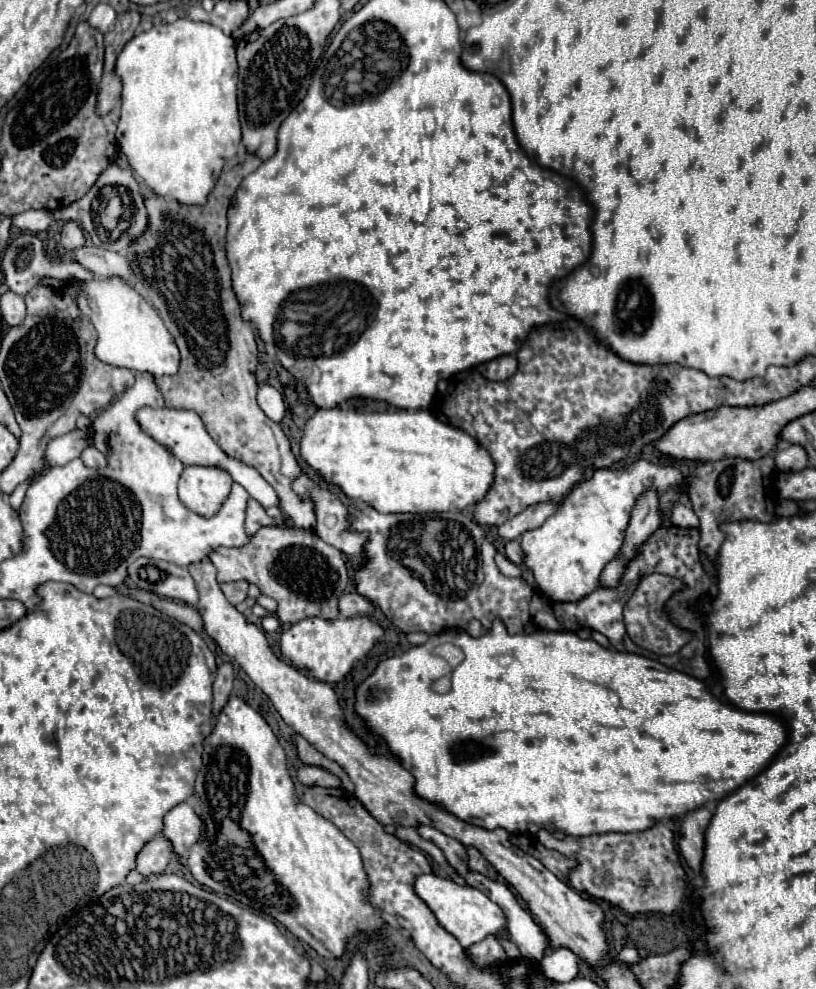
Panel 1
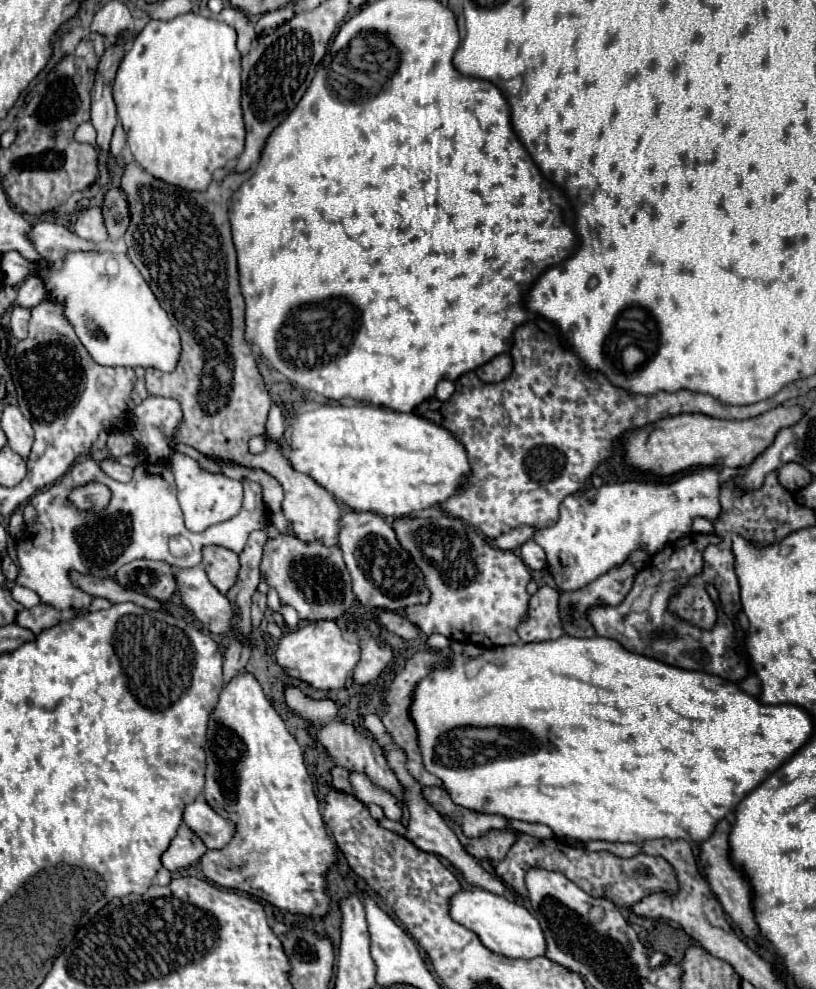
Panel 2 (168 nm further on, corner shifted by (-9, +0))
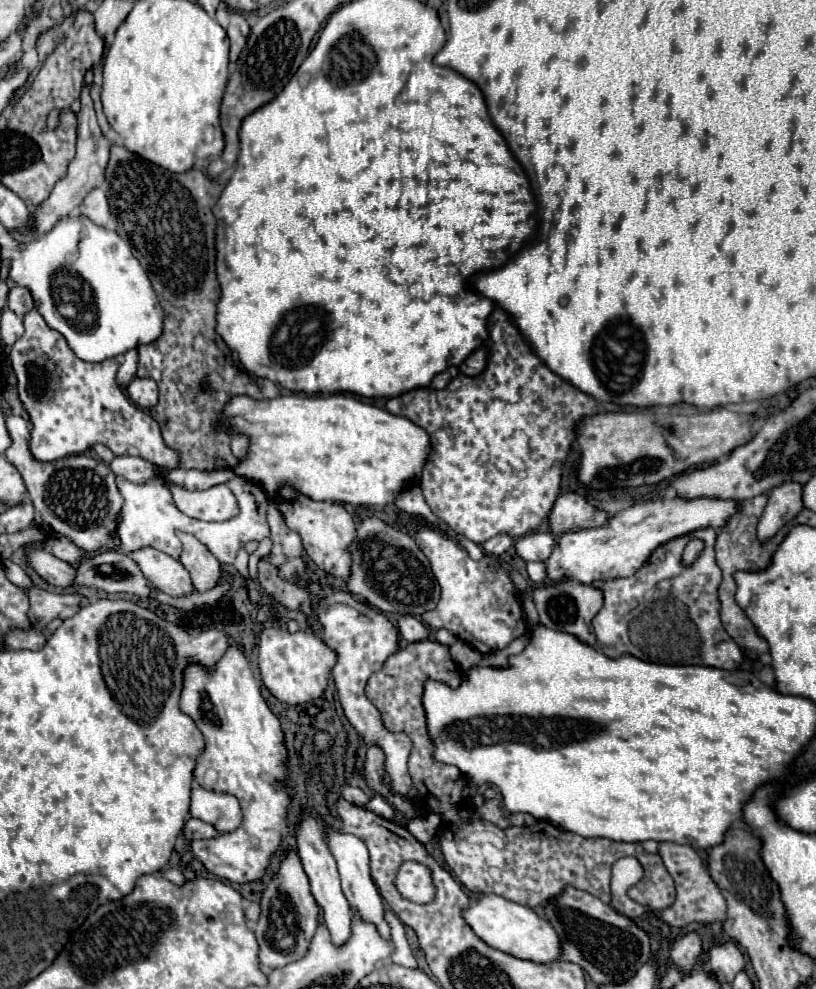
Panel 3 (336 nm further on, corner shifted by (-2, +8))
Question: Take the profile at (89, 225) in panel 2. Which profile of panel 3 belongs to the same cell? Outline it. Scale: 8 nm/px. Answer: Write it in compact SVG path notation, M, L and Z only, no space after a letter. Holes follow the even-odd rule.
M94 188L82 202L80 206L80 214L88 216L92 222L106 226L108 218L110 218L110 210L108 210L108 200L106 194L100 188Z

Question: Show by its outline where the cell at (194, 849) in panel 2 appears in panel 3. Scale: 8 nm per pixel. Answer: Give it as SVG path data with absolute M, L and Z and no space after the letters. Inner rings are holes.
M190 818L184 826L184 834L188 840L194 840L194 838L214 838L218 836L216 828L212 828L212 824L208 822L202 822L198 818Z

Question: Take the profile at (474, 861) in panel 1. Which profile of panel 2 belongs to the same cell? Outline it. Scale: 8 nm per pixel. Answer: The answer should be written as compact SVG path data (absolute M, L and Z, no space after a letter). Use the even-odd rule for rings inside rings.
M447 820L447 824L451 824L455 828L457 838L461 840L461 844L465 846L465 850L469 854L473 854L477 860L489 860L489 862L499 862L507 856L511 844L515 842L515 834L511 832L499 832L499 830L491 830L487 836L483 838L467 838L463 834L463 830L453 824L451 820Z

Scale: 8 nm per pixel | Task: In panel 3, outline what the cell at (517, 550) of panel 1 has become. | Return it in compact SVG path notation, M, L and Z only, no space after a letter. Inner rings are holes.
M532 532L522 536L516 542L516 552L520 558L524 558L526 562L542 562L546 560L552 550L556 546L556 538L552 534L540 534L540 532Z

